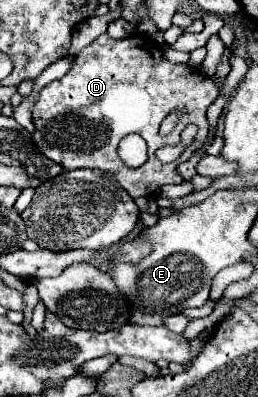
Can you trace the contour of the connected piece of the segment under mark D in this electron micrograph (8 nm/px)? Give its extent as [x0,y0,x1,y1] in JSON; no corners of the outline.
[33,34,219,198]

